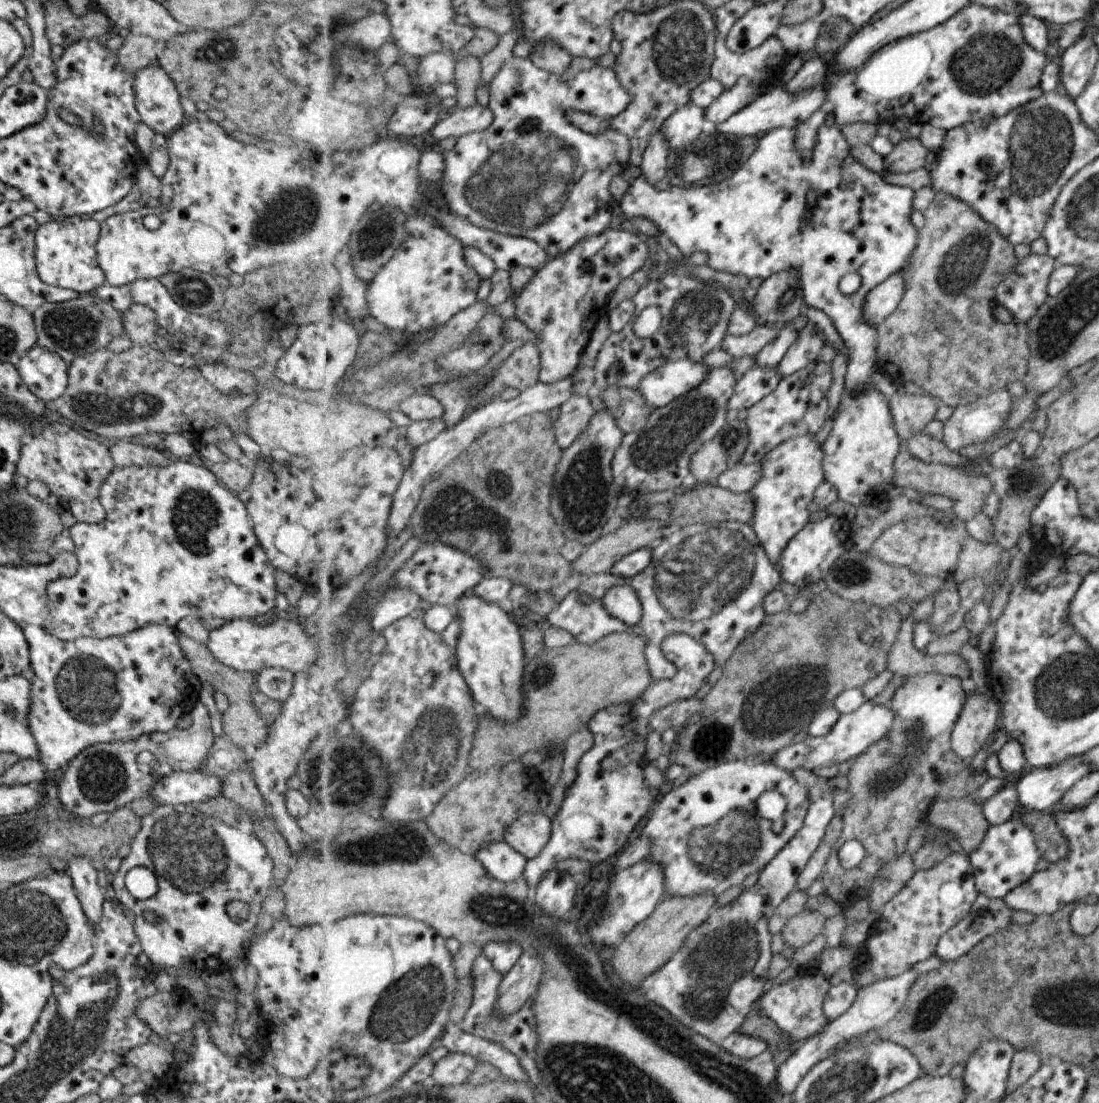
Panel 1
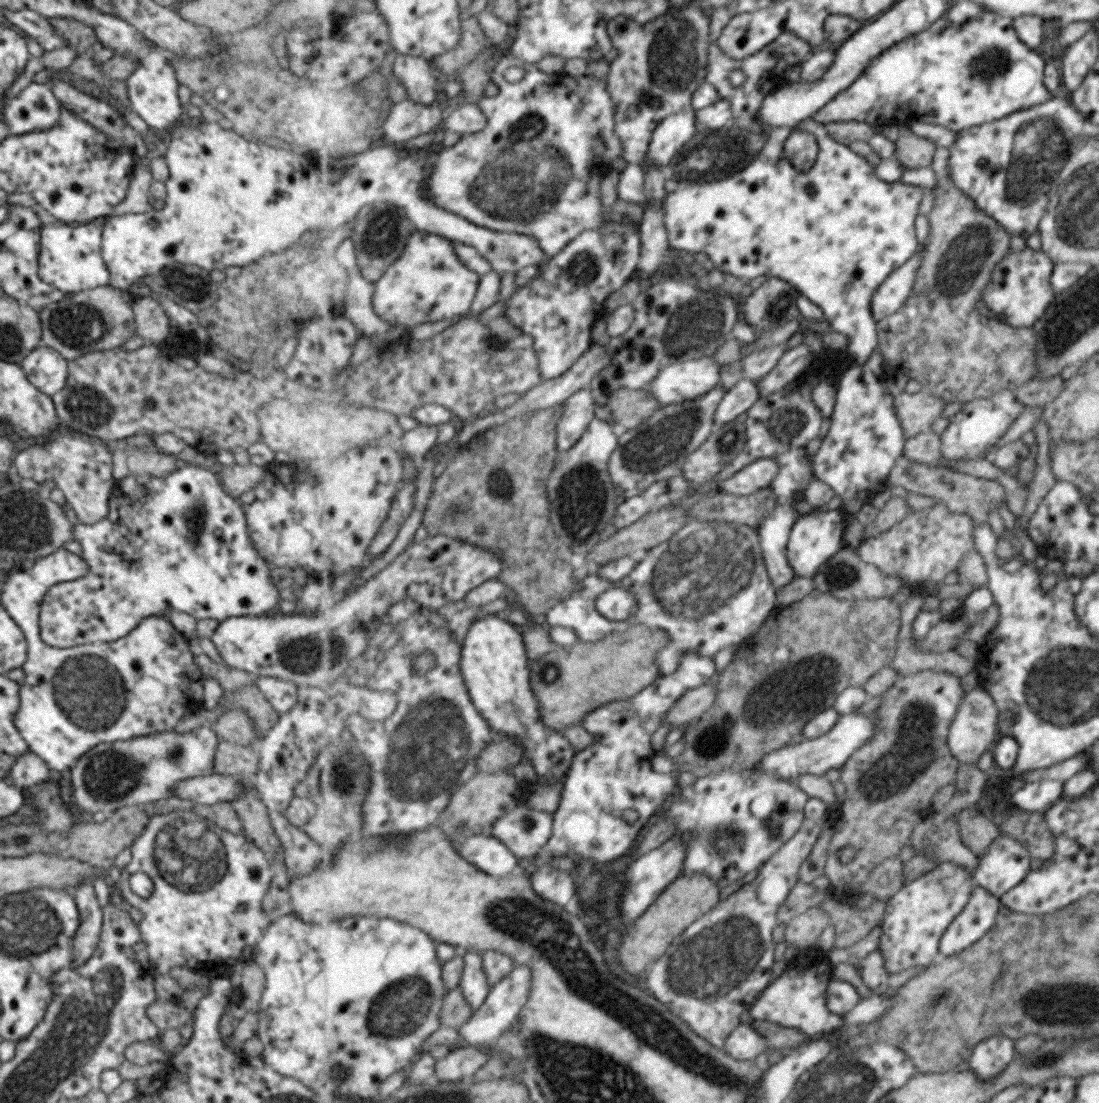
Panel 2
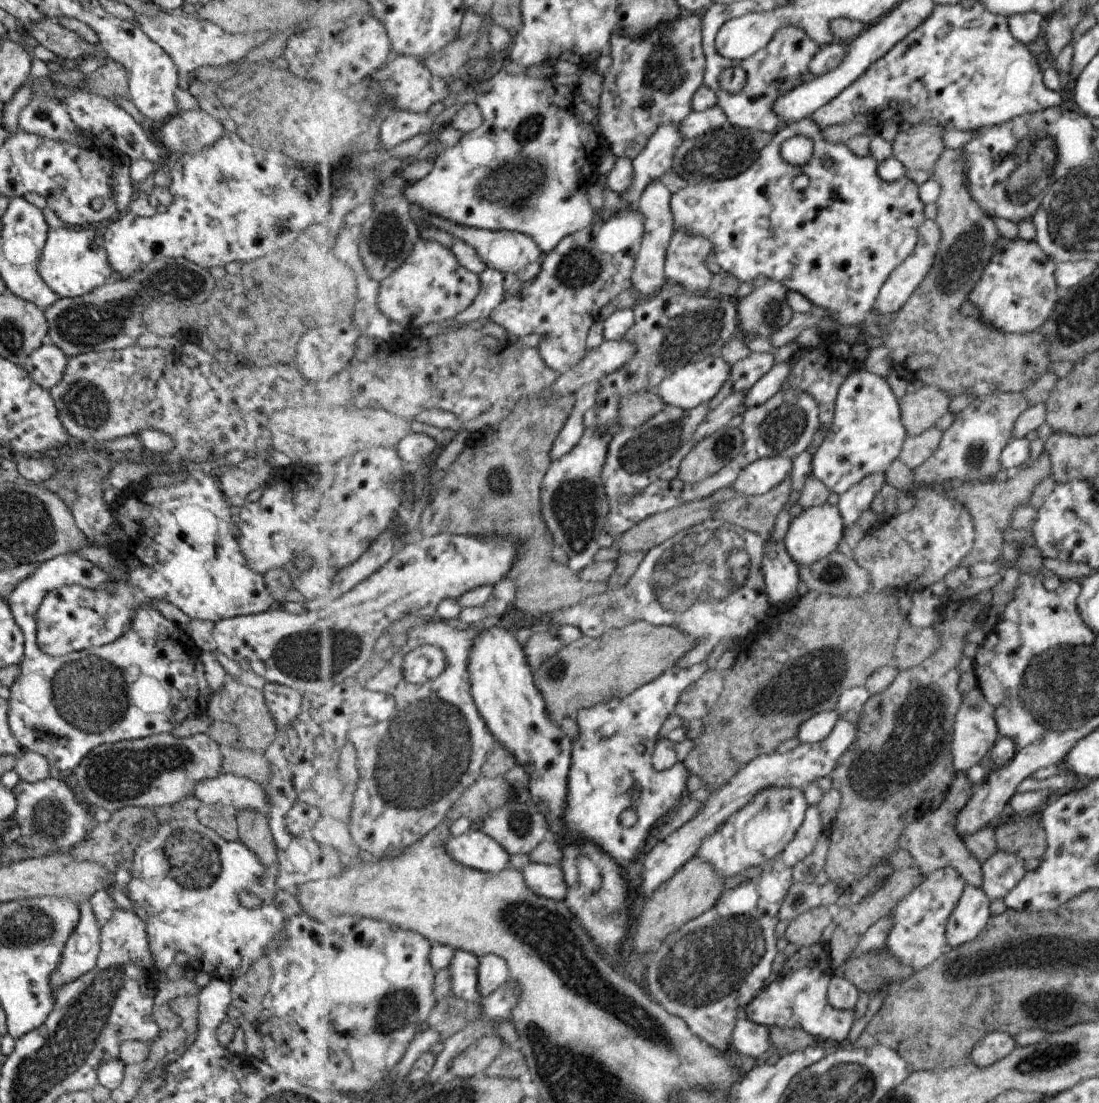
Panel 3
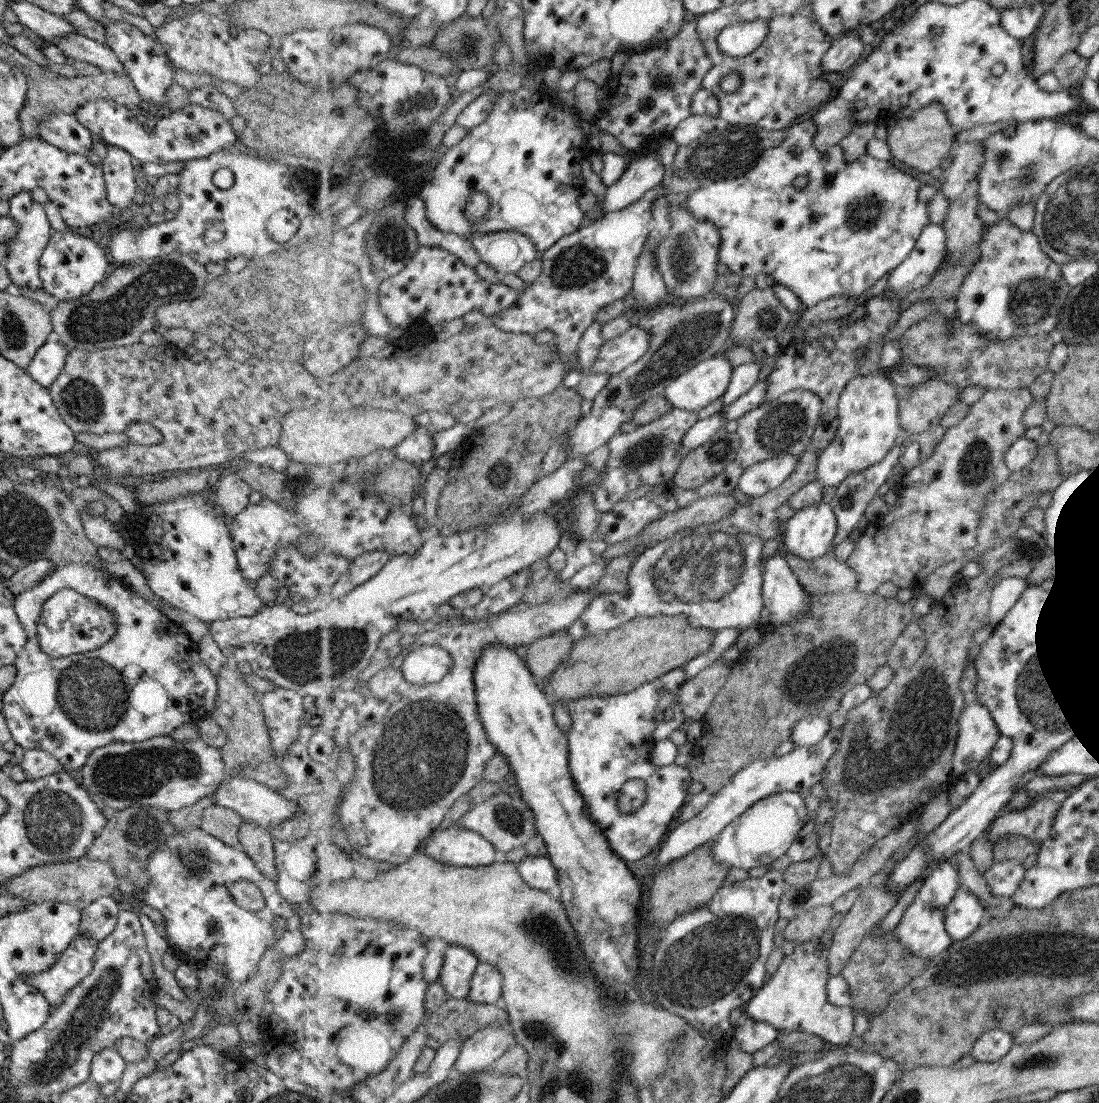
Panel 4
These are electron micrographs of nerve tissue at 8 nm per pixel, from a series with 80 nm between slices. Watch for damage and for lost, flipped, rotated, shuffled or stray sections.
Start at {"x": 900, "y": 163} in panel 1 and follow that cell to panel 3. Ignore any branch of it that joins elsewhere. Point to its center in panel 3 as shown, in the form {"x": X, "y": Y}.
{"x": 920, "y": 149}

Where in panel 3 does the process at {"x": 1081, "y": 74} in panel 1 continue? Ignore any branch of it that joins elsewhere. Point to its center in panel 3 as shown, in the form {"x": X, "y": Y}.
{"x": 1086, "y": 46}

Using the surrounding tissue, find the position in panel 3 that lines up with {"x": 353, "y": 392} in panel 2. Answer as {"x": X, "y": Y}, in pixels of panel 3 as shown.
{"x": 353, "y": 392}

